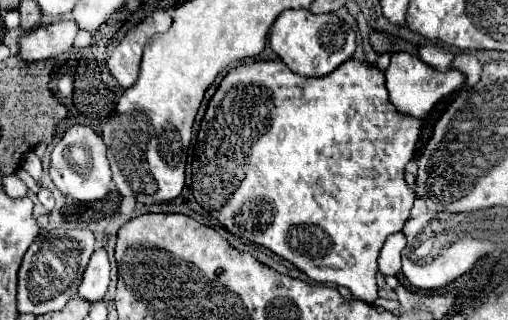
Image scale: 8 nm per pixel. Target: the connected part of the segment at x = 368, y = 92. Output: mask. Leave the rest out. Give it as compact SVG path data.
M280 58L276 60L258 60L254 64L240 64L232 68L220 86L216 88L214 96L208 102L206 114L200 122L198 138L194 144L194 162L192 162L192 194L196 202L214 216L228 232L232 234L244 234L250 232L250 242L266 246L280 258L292 262L296 268L300 268L304 274L308 274L312 280L322 284L336 284L350 288L352 296L374 304L378 300L378 286L376 286L376 258L384 244L384 240L402 230L406 220L410 218L414 192L408 188L404 180L404 166L414 158L416 154L416 142L420 138L420 126L422 120L414 118L410 114L402 114L394 108L394 104L388 98L386 82L384 82L384 70L378 70L378 66L372 66L368 62L360 62L356 58L348 58L344 64L340 64L334 72L322 76L322 78L306 78L296 72L292 72Z

